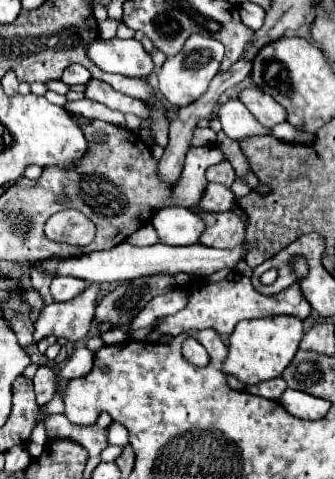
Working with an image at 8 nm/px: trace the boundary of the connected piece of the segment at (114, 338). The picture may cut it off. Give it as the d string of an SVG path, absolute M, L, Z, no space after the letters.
M112 327L110 331L106 331L102 335L102 339L106 345L118 345L118 343L124 343L128 339L128 333L124 333L124 329L120 329L120 327Z

